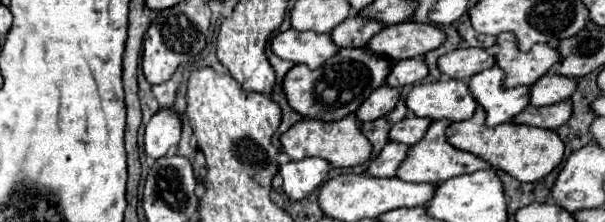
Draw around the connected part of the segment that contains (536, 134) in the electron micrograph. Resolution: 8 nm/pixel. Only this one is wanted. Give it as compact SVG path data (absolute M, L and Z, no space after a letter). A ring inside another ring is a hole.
M477 106L473 118L463 122L453 122L445 134L449 138L449 144L453 144L455 148L461 148L479 158L485 158L487 162L491 162L493 168L509 172L519 182L543 180L551 170L555 170L561 164L563 152L565 152L565 144L557 136L557 132L551 132L545 128L533 128L533 126L515 124L515 122L487 128L485 110L481 110L481 106Z

